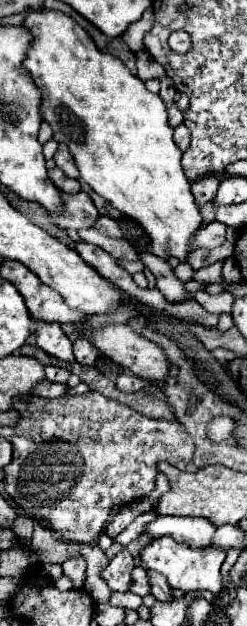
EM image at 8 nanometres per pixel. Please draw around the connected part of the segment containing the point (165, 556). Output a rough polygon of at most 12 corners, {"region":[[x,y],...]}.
{"region":[[170,536],[140,550],[144,568],[182,592],[222,592],[218,546],[190,548]]}

